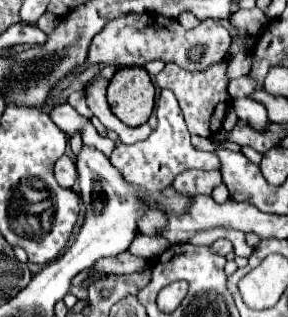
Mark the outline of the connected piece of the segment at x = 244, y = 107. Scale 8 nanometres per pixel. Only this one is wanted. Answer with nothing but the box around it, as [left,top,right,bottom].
[233,97,267,131]

